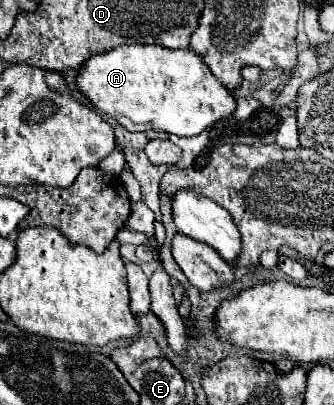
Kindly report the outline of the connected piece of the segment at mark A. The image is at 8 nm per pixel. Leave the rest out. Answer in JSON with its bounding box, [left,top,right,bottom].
[76,44,236,136]

